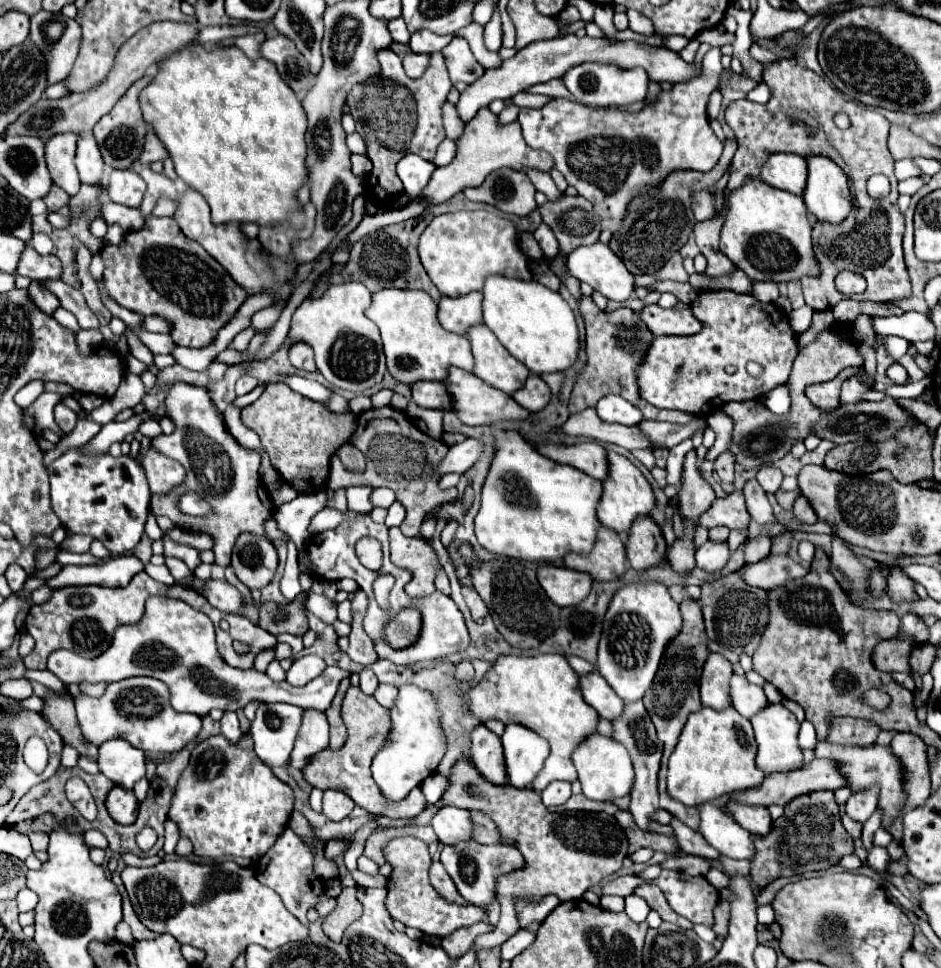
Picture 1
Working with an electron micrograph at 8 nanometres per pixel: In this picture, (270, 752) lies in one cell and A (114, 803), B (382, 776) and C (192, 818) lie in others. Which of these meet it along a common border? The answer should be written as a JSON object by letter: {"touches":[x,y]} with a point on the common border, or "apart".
{"A":"apart","B":"apart","C":{"touches":[256,753]}}

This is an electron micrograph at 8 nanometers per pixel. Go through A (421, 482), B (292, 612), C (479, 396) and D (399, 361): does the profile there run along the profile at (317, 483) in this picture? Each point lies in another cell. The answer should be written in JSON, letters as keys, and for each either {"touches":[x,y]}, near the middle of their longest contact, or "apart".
{"A":{"touches":[329,469]},"B":"apart","C":"apart","D":"apart"}

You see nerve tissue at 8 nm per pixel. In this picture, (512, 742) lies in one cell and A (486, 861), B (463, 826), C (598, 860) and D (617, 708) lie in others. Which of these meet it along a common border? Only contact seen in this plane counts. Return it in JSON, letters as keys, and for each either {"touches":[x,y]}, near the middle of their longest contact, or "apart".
{"A":"apart","B":"apart","C":{"touches":[519,788]},"D":"apart"}

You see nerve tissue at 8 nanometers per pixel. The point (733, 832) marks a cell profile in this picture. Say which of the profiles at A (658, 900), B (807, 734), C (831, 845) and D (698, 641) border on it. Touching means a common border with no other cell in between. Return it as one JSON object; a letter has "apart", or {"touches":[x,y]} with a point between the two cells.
{"A":"apart","B":"apart","C":{"touches":[754,848]},"D":{"touches":[699,818]}}

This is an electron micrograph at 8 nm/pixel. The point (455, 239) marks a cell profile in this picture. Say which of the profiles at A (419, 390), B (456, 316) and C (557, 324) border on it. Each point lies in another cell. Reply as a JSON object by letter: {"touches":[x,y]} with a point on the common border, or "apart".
{"A":"apart","B":{"touches":[462,295]},"C":{"touches":[506,276]}}

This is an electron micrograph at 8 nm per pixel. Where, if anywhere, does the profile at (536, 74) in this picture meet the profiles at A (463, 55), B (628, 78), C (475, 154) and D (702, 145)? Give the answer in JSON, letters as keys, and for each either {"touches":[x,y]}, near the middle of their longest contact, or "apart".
{"A":{"touches":[477,78]},"B":{"touches":[612,64]},"C":{"touches":[476,113]},"D":{"touches":[690,79]}}

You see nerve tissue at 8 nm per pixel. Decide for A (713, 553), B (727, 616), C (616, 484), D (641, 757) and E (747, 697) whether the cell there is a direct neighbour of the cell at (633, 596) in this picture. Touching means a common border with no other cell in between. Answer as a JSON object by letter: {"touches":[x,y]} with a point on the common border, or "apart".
{"A":"apart","B":"apart","C":"apart","D":{"touches":[634,701]},"E":"apart"}

